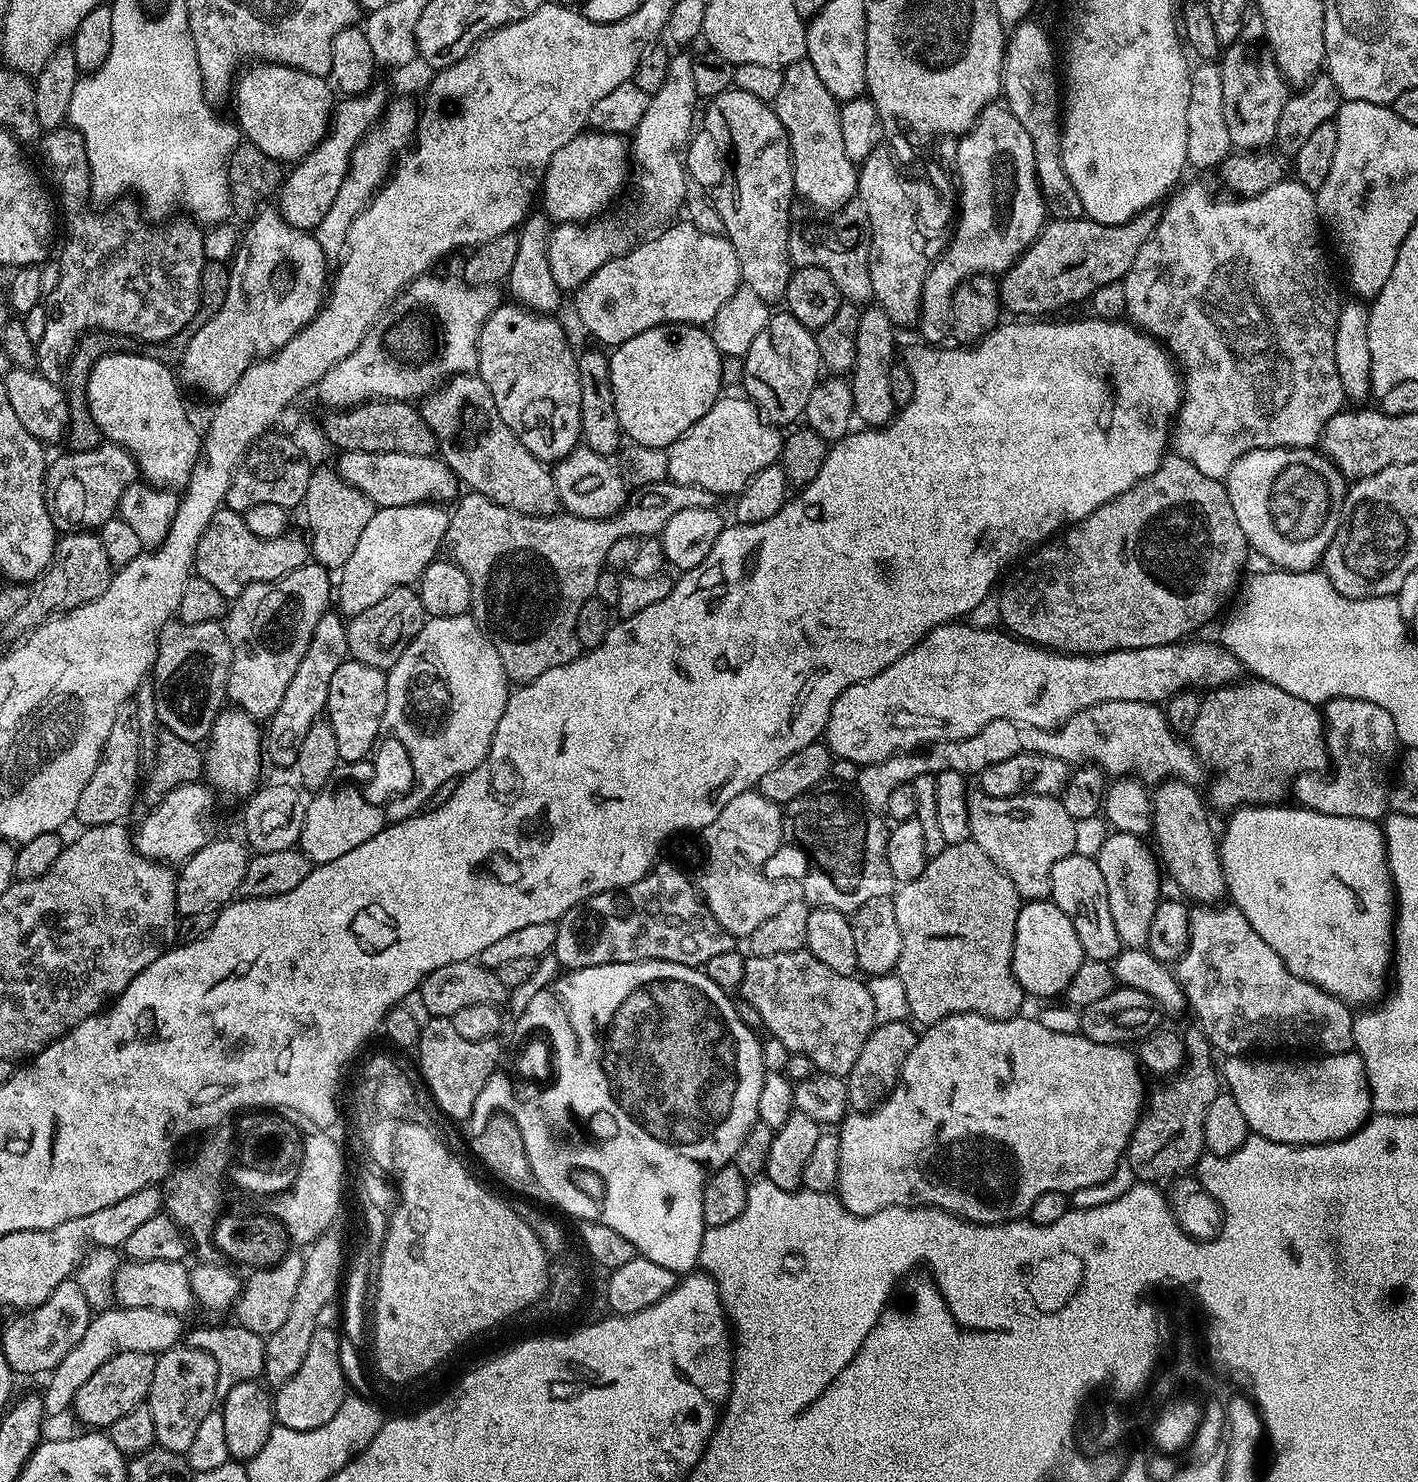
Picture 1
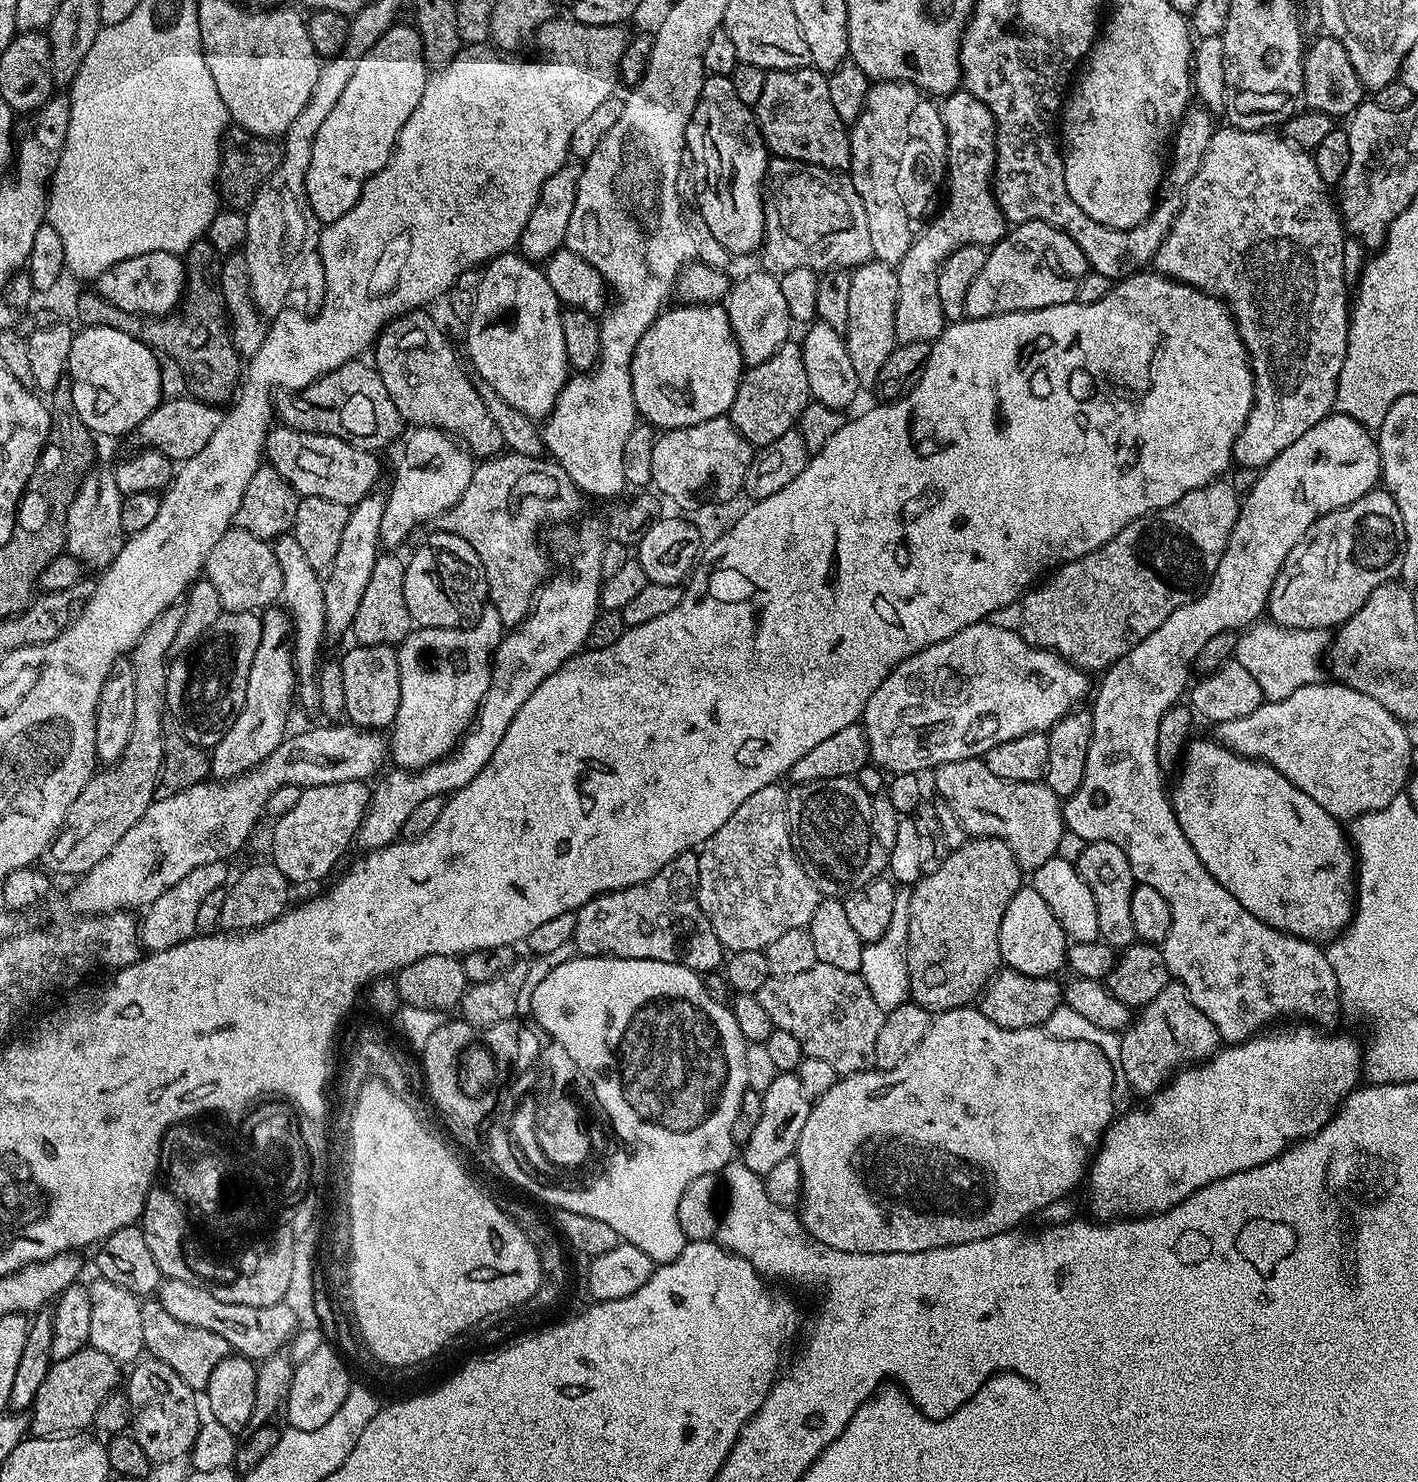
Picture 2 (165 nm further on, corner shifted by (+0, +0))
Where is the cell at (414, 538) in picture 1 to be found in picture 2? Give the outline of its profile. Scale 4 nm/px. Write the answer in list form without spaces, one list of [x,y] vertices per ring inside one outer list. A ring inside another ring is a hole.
[[[413,427],[403,441],[404,453],[396,464],[396,478],[392,490],[386,494],[380,543],[385,549],[396,547],[415,530],[416,524],[435,521],[446,510],[450,510],[466,494],[474,467],[474,457],[441,428]]]

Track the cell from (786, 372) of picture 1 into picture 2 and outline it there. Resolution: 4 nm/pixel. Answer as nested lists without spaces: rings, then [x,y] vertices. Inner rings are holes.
[[[789,342],[782,345],[766,362],[748,368],[740,377],[738,394],[730,409],[732,425],[743,434],[753,446],[763,446],[782,438],[782,434],[797,427],[802,410],[810,402],[806,366],[802,362],[802,347]]]

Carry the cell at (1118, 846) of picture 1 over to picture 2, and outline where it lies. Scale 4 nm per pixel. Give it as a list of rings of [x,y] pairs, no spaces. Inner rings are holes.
[[[1094,840],[1083,845],[1080,857],[1074,863],[1080,876],[1090,886],[1090,894],[1094,894],[1094,906],[1098,906],[1098,930],[1100,939],[1112,948],[1123,950],[1137,943],[1134,934],[1134,917],[1130,915],[1130,894],[1136,889],[1136,879],[1130,870],[1130,862],[1126,854],[1122,854],[1122,846],[1114,846],[1114,842]]]

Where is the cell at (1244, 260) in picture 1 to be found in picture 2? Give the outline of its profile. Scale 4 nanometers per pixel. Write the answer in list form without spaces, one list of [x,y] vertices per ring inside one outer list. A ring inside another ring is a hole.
[[[1231,126],[1217,127],[1212,136],[1210,146],[1190,182],[1188,191],[1184,193],[1184,205],[1154,261],[1155,271],[1162,276],[1169,276],[1183,284],[1194,286],[1203,292],[1217,296],[1228,306],[1232,319],[1236,321],[1236,329],[1248,351],[1248,359],[1252,361],[1252,377],[1254,378],[1254,402],[1242,430],[1232,447],[1232,459],[1239,467],[1259,470],[1270,463],[1286,446],[1291,446],[1297,438],[1302,438],[1310,426],[1318,426],[1327,418],[1336,406],[1338,390],[1338,374],[1342,374],[1342,362],[1346,358],[1348,345],[1348,317],[1350,315],[1350,296],[1344,293],[1344,241],[1346,229],[1341,221],[1337,201],[1330,193],[1329,185],[1322,182],[1322,174],[1318,174],[1316,161],[1303,148],[1297,148],[1283,135],[1272,130],[1247,132]]]

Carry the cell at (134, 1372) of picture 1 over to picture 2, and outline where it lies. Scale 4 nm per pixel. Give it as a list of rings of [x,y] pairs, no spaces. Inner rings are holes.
[[[91,1346],[53,1363],[46,1382],[38,1386],[38,1394],[30,1409],[30,1432],[33,1437],[53,1434],[76,1434],[95,1421],[98,1406],[122,1384],[121,1365],[114,1358]]]

